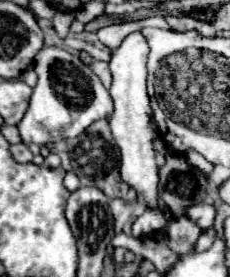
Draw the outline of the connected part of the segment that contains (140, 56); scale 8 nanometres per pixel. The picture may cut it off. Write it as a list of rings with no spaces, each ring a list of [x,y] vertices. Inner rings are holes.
[[[130,33],[122,45],[114,51],[110,59],[112,85],[108,89],[114,111],[108,117],[108,125],[120,149],[120,177],[128,183],[138,195],[144,197],[150,209],[158,207],[158,165],[154,159],[152,139],[158,137],[158,129],[150,115],[150,103],[146,93],[146,59],[148,59],[148,43],[142,33]]]

